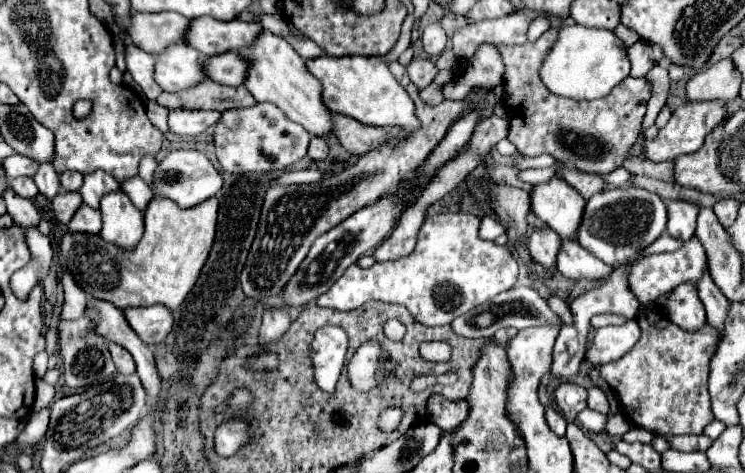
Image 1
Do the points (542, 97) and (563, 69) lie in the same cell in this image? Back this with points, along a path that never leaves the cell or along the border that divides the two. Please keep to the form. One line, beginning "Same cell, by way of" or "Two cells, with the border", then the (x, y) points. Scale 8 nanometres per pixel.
Two cells, with the border (560, 30), (559, 38), (555, 44), (552, 44), (551, 52), (543, 61), (543, 66), (540, 70), (543, 83), (555, 95), (576, 100), (590, 100)

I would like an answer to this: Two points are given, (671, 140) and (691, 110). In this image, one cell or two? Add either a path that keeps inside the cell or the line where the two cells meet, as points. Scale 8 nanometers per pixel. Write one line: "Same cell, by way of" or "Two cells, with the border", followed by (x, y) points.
Same cell, by way of (681, 125)

